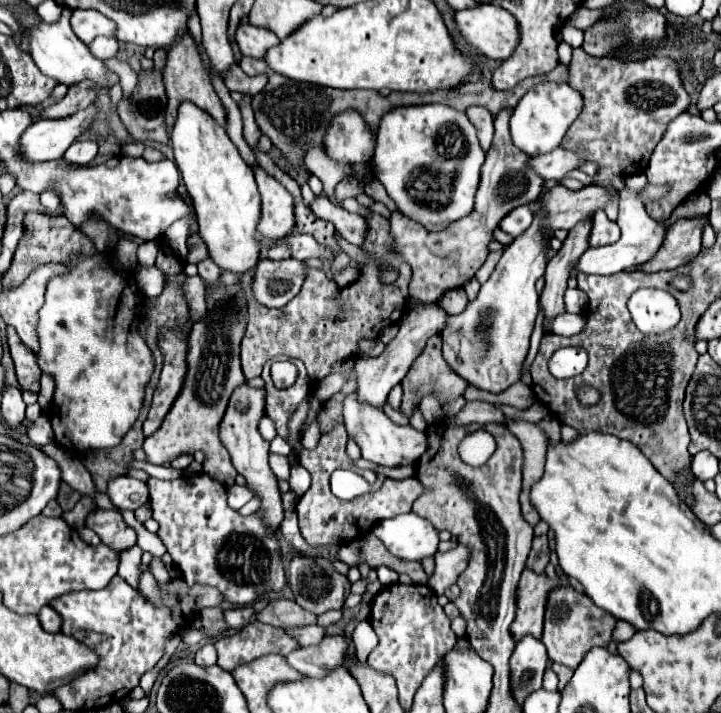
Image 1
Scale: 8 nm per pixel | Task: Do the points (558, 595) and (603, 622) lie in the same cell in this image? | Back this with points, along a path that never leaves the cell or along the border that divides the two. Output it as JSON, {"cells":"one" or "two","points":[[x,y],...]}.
{"cells":"one","points":[[567,622]]}

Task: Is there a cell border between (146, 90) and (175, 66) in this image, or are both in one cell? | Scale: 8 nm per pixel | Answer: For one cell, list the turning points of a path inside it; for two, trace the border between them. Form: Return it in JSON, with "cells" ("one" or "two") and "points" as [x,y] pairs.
{"cells":"two","points":[[166,50],[166,63],[161,73],[163,76],[163,83],[167,96],[166,124],[169,129]]}

